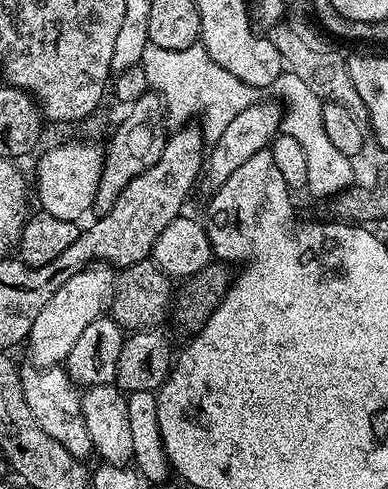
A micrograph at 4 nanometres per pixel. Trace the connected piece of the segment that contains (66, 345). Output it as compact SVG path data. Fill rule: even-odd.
M90 265L82 269L78 275L71 277L43 305L43 313L35 317L35 325L31 325L31 333L27 340L29 360L32 366L38 369L56 367L64 364L65 358L71 353L75 341L79 341L83 329L91 325L91 321L102 318L107 307L107 300L112 296L115 271L109 265Z

